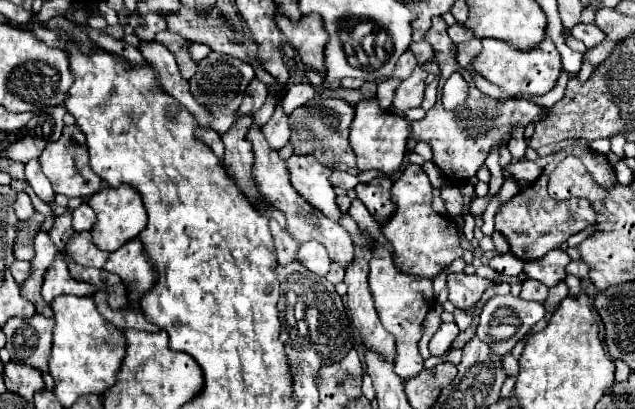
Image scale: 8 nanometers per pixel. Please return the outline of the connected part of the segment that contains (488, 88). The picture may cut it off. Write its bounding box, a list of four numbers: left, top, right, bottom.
[474,75,501,99]

